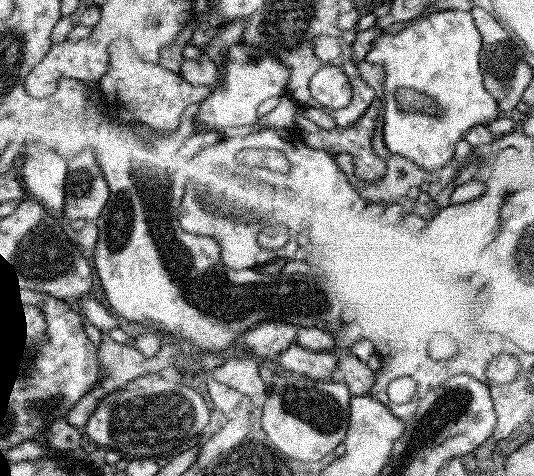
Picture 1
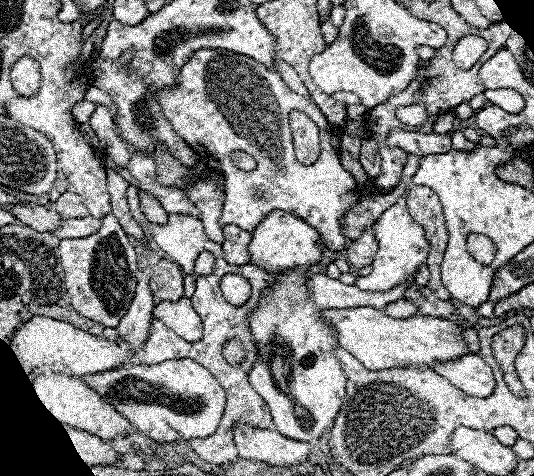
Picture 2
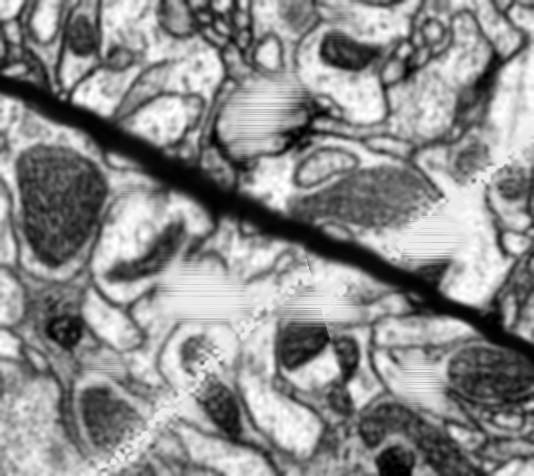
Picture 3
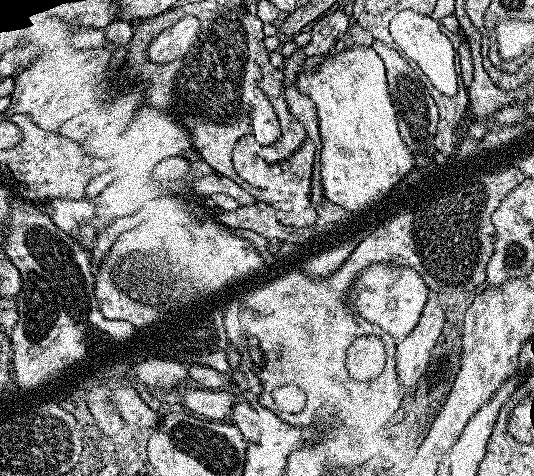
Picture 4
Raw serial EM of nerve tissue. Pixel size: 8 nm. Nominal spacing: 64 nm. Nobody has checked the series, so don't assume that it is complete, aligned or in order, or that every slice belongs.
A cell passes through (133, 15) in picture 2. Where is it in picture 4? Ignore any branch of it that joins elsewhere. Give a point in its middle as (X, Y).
(7, 317)

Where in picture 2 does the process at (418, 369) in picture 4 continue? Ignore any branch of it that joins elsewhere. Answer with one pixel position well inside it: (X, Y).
(252, 443)

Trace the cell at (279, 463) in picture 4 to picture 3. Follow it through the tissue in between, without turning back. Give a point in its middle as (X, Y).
(294, 430)

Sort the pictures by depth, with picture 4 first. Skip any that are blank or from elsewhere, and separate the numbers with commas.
4, 1, 3, 2

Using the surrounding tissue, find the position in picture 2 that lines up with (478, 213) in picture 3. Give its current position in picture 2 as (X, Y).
(174, 10)

